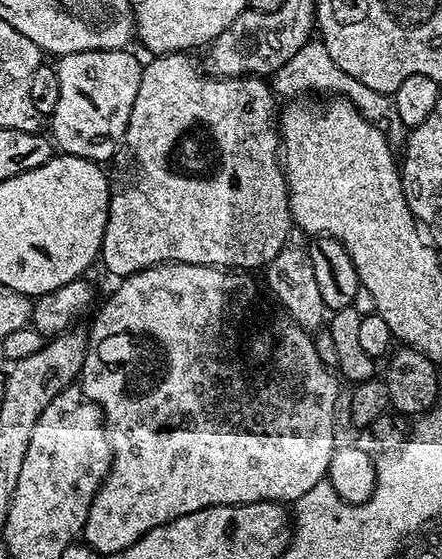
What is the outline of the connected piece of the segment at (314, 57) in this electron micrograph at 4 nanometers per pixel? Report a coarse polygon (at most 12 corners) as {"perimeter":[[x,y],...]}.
{"perimeter":[[312,38],[271,75],[275,95],[345,97],[391,146],[408,128],[393,97],[344,72]]}

